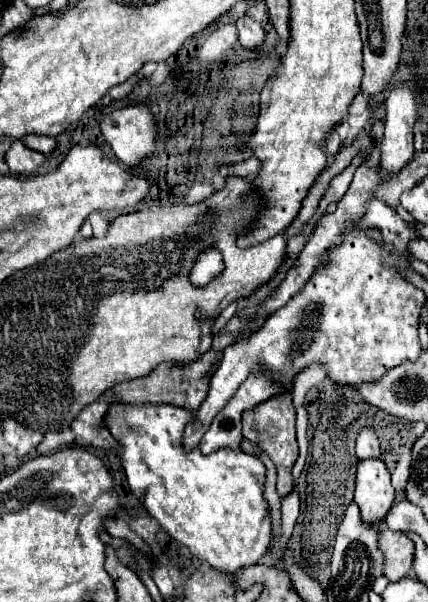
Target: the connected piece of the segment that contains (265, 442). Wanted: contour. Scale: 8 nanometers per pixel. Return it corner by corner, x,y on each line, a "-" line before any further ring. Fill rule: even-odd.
290,391
278,393
278,395
270,397
268,401
256,405
252,411
244,411
244,415
242,415
242,433
244,433
244,437
250,439
252,443
258,443
268,453
272,463
276,465
276,471
278,471
276,489
278,489
280,497
286,497
292,491
292,473
290,471
292,471
292,465
298,457
294,423
296,423
296,409
292,405

